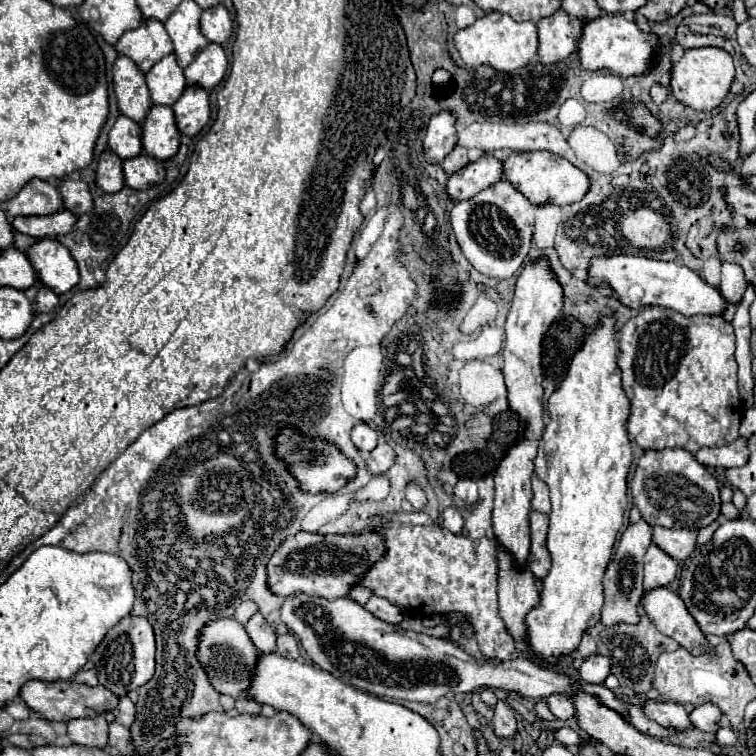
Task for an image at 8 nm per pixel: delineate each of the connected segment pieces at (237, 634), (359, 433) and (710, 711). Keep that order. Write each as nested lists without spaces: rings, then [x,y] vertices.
[[[218,618],[204,624],[200,630],[200,646],[196,648],[196,658],[204,666],[212,688],[220,694],[230,694],[232,698],[248,698],[248,686],[252,678],[252,670],[256,670],[256,662],[260,658],[260,650],[252,644],[246,628],[234,618]]]
[[[360,422],[360,424],[356,424],[356,426],[352,428],[352,442],[354,442],[354,446],[356,446],[360,452],[368,454],[368,452],[372,452],[372,450],[376,448],[376,444],[378,444],[378,432],[376,432],[372,426]]]
[[[704,702],[690,712],[692,724],[702,732],[710,732],[710,734],[714,734],[720,728],[720,716],[722,716],[722,710],[712,702]]]

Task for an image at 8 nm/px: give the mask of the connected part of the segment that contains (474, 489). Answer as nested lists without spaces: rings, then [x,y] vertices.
[[[461,479],[454,486],[454,496],[460,498],[464,504],[478,502],[478,485],[474,479]]]

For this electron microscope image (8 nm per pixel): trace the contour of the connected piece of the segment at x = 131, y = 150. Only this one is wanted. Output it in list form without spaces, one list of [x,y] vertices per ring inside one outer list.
[[[120,116],[110,130],[108,146],[122,160],[138,156],[142,152],[142,126],[138,122],[132,122],[128,116]]]

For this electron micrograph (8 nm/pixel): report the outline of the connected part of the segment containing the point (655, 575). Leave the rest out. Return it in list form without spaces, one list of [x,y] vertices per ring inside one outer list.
[[[650,544],[644,556],[644,588],[652,590],[658,586],[668,586],[676,578],[678,562],[664,554],[656,544]]]

